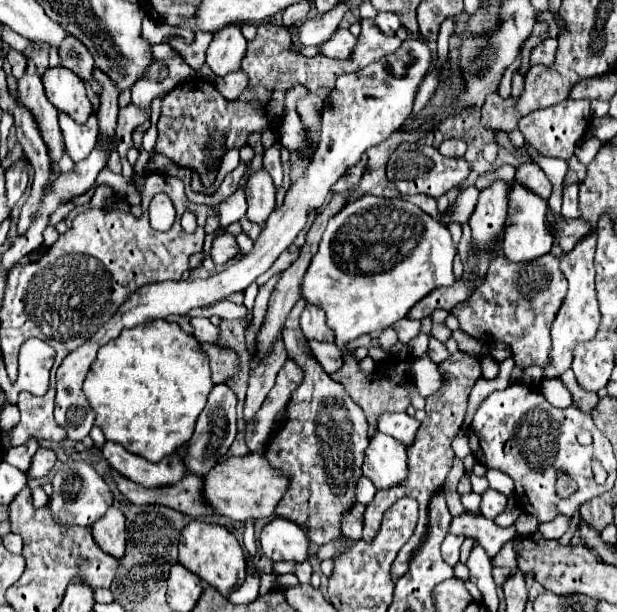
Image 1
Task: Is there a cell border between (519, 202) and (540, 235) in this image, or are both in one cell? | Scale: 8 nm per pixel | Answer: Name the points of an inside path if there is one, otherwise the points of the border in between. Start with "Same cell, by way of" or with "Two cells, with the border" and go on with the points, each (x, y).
Same cell, by way of (532, 217)

